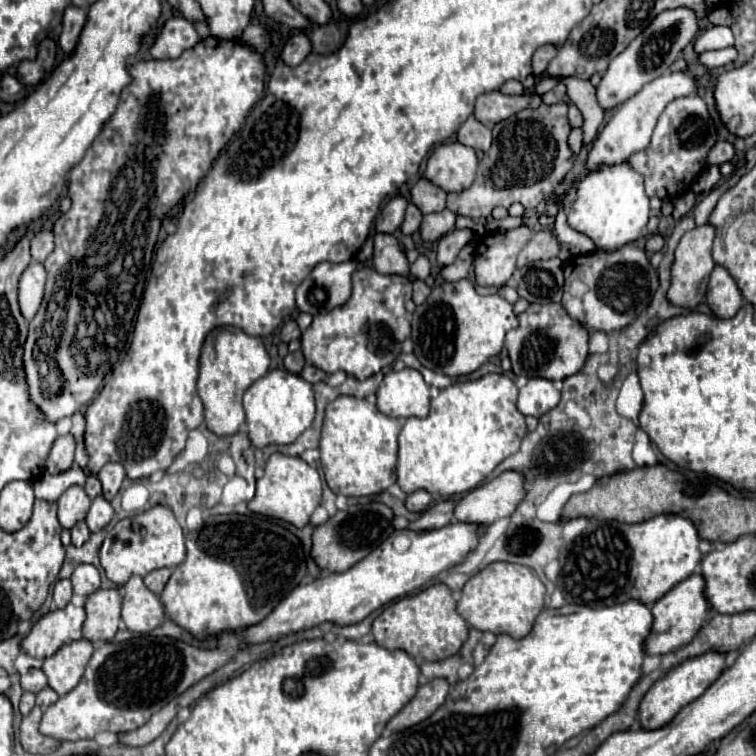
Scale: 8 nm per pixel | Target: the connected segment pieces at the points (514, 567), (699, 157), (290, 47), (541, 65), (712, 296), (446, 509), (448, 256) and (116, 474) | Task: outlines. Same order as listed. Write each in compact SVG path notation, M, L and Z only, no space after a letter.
M492 562L478 574L474 574L462 588L462 598L458 600L458 614L466 620L468 626L480 632L508 634L512 638L524 638L544 608L546 588L542 580L522 564Z
M696 94L676 98L660 114L648 148L632 154L628 158L628 164L644 176L648 196L674 200L678 194L688 190L694 178L698 178L700 172L706 168L706 154L712 150L716 140L718 136L710 122L706 102Z
M300 32L286 42L286 46L282 50L282 60L288 66L298 66L308 54L310 54L310 40L304 32Z
M542 46L542 48L538 48L536 52L534 52L534 58L532 58L532 70L534 70L534 74L538 76L538 74L542 74L542 72L546 72L546 68L548 68L548 64L550 64L550 60L556 56L556 52L558 52L558 48L556 46Z
M724 266L714 268L708 282L706 298L708 298L708 306L718 318L732 318L744 304L736 280L730 276L730 272Z
M446 500L446 502L436 502L432 508L424 510L422 516L410 524L412 530L436 530L442 528L446 524L452 522L454 518L454 502Z
M452 230L450 234L446 234L440 242L438 242L438 266L448 266L456 260L458 252L464 248L466 242L470 242L472 232L470 230Z
M108 462L108 464L102 466L102 470L98 472L98 478L100 478L100 482L102 482L104 498L106 498L106 500L112 500L112 498L118 494L120 486L122 486L122 482L124 482L124 478L126 478L126 472L124 472L124 466L122 466L122 464Z

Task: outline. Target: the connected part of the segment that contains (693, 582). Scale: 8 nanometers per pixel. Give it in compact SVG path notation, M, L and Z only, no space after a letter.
M696 572L696 574L688 576L684 582L680 582L678 586L674 586L658 602L652 604L654 626L652 626L652 634L646 640L648 654L668 654L668 652L674 652L694 640L694 636L702 628L702 624L706 622L708 612L710 612L710 604L704 598L704 588L706 588L704 576L700 572Z

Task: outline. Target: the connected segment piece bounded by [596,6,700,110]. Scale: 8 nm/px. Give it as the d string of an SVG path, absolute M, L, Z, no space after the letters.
M680 6L678 10L664 10L662 14L658 14L658 18L654 18L654 22L650 22L650 26L646 26L646 30L642 30L642 34L638 34L638 38L634 38L634 42L630 42L624 52L612 58L606 74L602 76L600 86L596 88L598 104L606 110L614 108L634 96L644 84L668 72L672 62L696 38L698 32L698 16L686 6Z

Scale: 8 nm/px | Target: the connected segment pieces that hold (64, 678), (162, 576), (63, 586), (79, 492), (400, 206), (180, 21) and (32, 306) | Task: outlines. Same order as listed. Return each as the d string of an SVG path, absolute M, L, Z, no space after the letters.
M74 640L46 658L42 664L44 674L48 676L48 686L56 690L58 696L68 694L82 678L84 668L92 656L92 644L88 640Z
M158 568L158 570L152 570L150 574L144 576L144 584L148 586L150 592L154 592L154 594L158 596L158 594L164 590L164 586L166 586L170 574L172 574L172 568Z
M58 580L54 586L54 602L56 608L64 608L72 598L72 584L70 580Z
M70 486L58 498L58 520L62 528L72 528L78 520L84 520L90 508L90 498L82 486Z
M394 196L378 214L376 218L376 232L388 232L392 234L394 230L400 228L402 220L406 214L406 200L402 196Z
M168 18L150 46L150 54L156 60L164 58L178 58L184 50L192 48L200 36L196 34L194 26L185 18Z
M30 262L30 266L22 272L22 278L18 284L18 302L26 322L30 322L40 308L40 302L44 296L44 284L46 284L44 266L40 262Z

